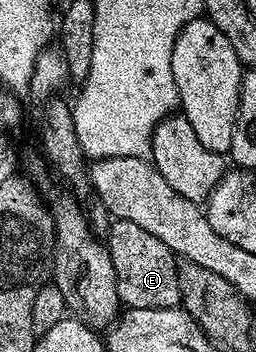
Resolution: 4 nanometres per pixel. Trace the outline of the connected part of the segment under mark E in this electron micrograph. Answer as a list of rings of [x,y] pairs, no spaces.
[[[117,218],[111,219],[109,222],[111,223],[110,229],[107,230],[106,236],[104,235],[104,243],[110,249],[110,257],[116,270],[118,296],[121,303],[127,309],[179,307],[182,295],[180,294],[180,278],[178,277],[178,260],[174,251],[168,246],[164,246],[164,242],[160,242],[160,238],[148,234],[148,230],[144,230],[144,226],[136,226],[136,222]]]

